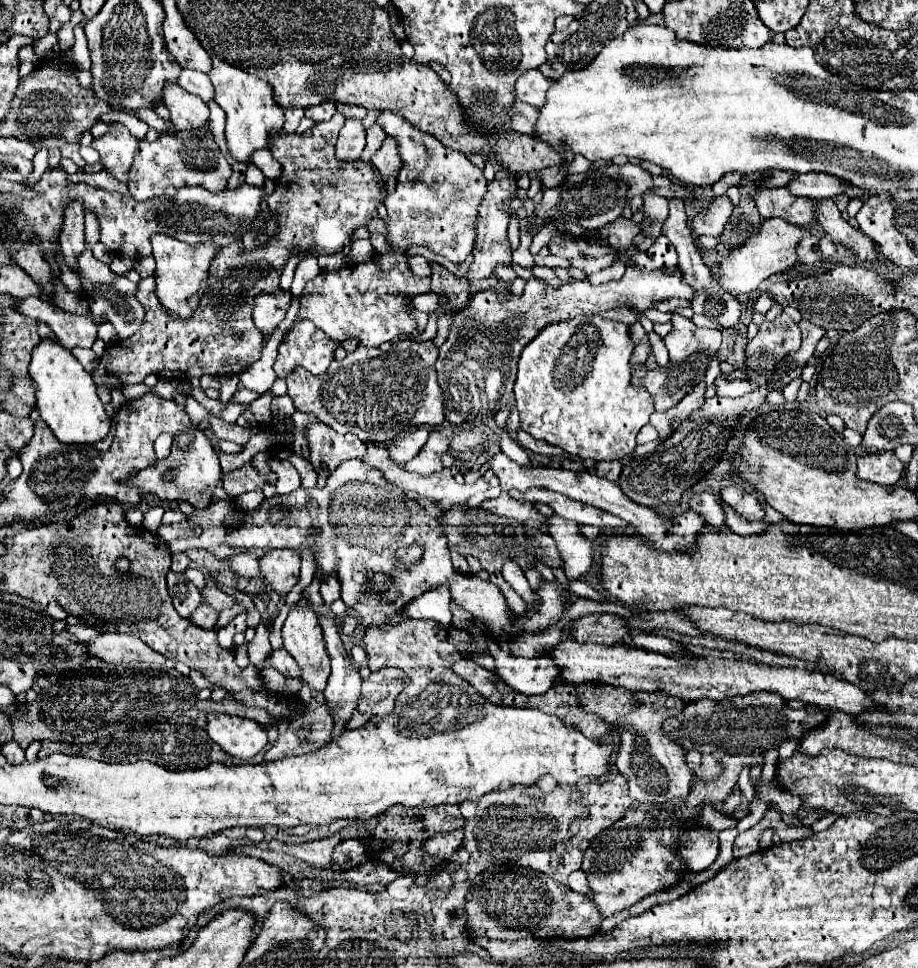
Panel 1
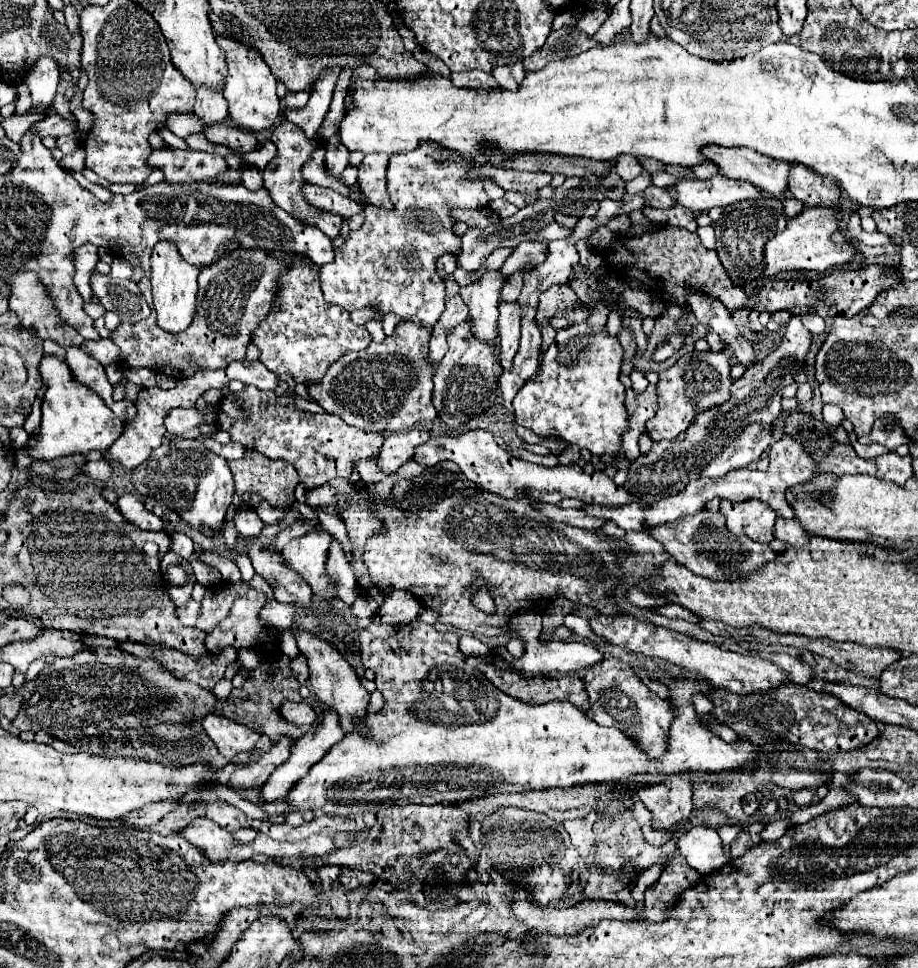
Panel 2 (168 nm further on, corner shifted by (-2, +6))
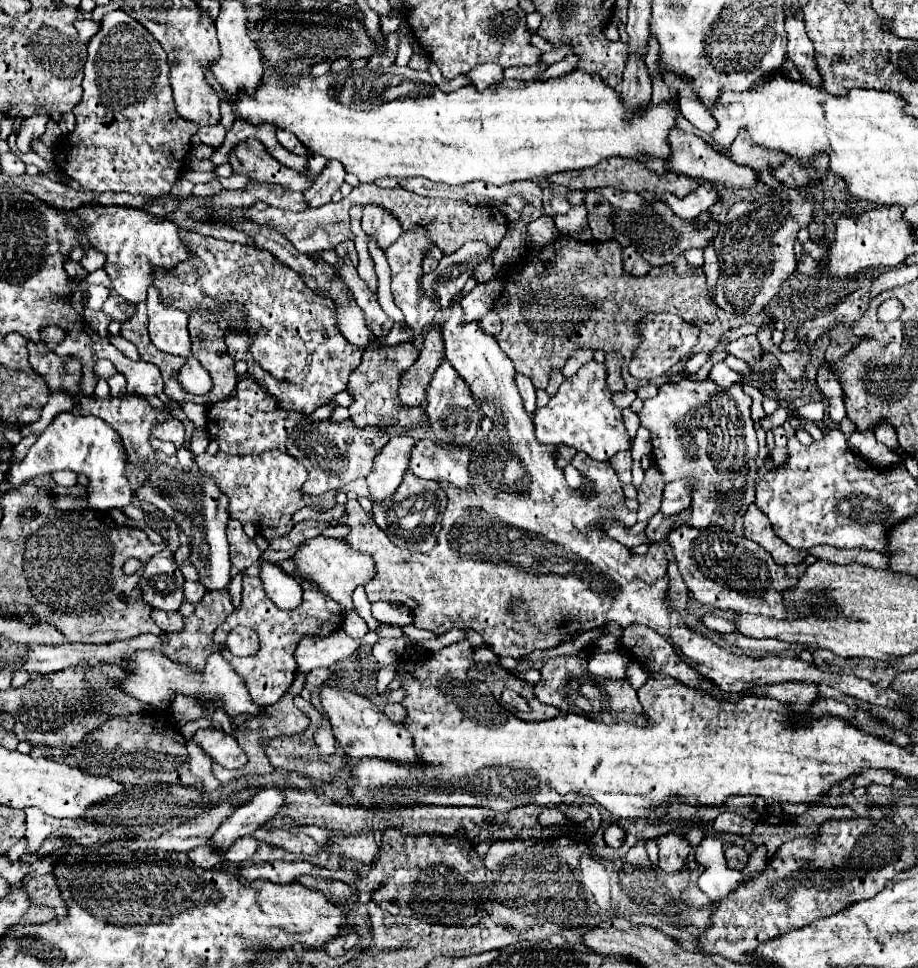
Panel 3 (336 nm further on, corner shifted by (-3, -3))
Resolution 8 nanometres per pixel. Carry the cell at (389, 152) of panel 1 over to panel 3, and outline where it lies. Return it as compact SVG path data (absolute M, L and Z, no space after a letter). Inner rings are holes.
M373 204L363 208L361 226L363 226L365 234L377 242L377 246L381 250L387 250L403 234L399 220L393 214L389 214L387 210L373 206Z

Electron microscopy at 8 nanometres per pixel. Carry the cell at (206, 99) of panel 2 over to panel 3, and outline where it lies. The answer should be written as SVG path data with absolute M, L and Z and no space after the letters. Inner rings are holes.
M217 124L217 126L201 126L199 130L197 130L197 136L199 136L199 140L203 142L203 144L207 144L207 146L213 146L213 148L219 148L221 144L223 144L223 140L225 140L225 128L221 126L221 124Z

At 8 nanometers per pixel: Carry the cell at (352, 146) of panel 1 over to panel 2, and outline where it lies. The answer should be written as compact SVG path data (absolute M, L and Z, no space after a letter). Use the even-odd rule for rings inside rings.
M338 137L326 139L326 169L330 175L340 177L340 173L348 165L348 157L350 157L350 153L348 153L348 149L344 149L344 145L340 145Z

